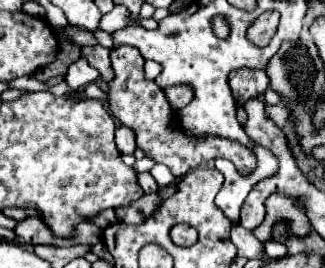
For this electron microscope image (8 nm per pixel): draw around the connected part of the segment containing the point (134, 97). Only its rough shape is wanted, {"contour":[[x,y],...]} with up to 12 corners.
{"contour":[[134,46],[110,52],[108,110],[148,158],[182,178],[228,158],[256,170],[248,146],[192,136]]}

